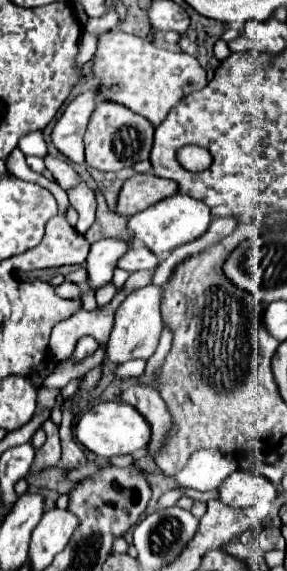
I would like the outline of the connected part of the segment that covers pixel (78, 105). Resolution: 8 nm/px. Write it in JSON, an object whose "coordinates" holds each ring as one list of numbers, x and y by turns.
{"coordinates":[[95,87,77,95,65,107,61,119,53,127,53,133,51,133,53,145,73,163,83,161,83,135,85,135,89,117,95,109,95,101,97,101]]}

